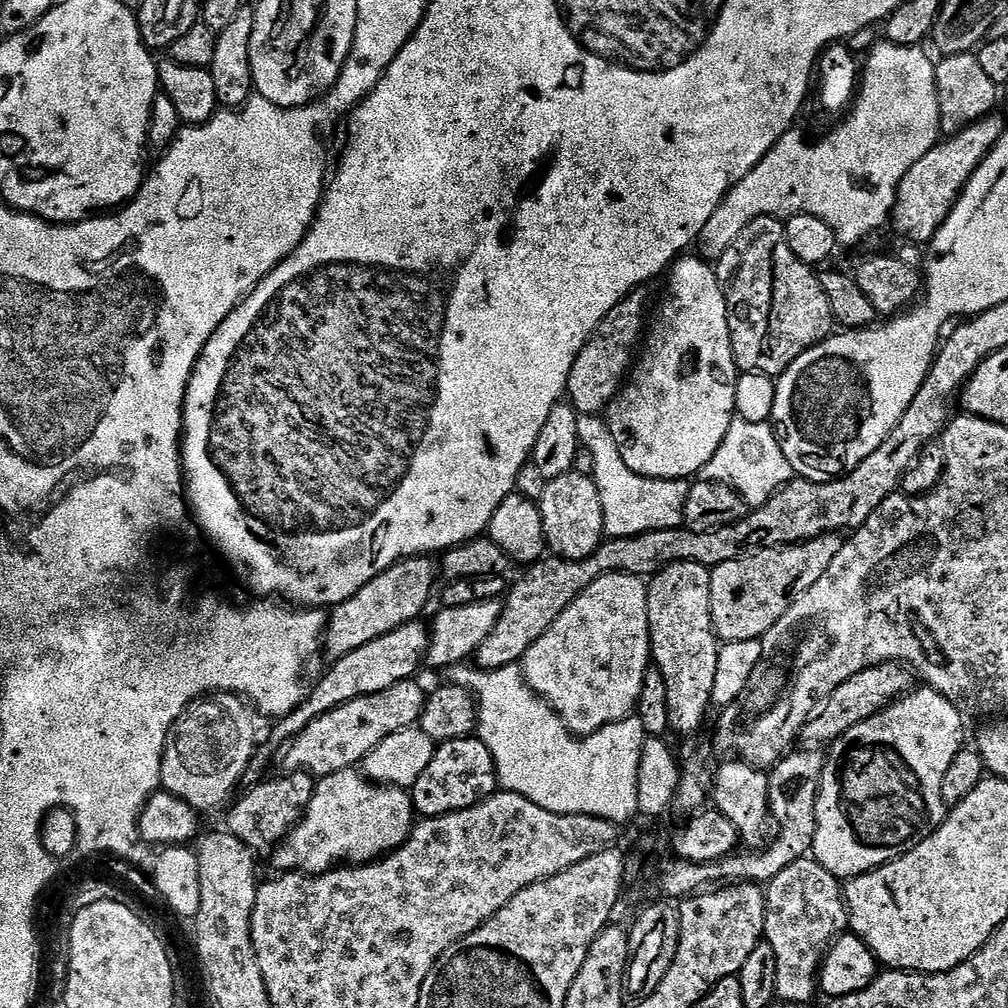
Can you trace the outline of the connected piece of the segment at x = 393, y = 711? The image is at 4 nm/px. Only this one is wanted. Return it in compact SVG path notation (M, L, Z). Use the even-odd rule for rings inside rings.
M415 679L403 680L398 686L390 686L390 690L382 690L382 694L354 698L354 702L330 710L330 714L314 718L314 722L287 745L283 753L285 769L289 773L307 772L315 778L355 769L382 738L390 738L390 734L398 734L419 721L426 692L416 683Z

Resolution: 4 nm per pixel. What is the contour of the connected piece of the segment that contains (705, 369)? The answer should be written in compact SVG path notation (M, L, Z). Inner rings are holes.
M696 254L681 255L679 259L671 265L670 271L666 276L666 281L668 280L668 297L660 304L660 317L658 317L653 324L651 321L650 327L647 329L646 335L642 340L642 351L639 353L638 359L634 364L636 384L631 384L631 382L625 383L606 409L608 434L616 444L616 452L620 456L620 461L624 463L635 476L647 476L649 480L683 480L685 478L692 478L692 476L695 477L703 467L714 458L715 451L721 446L723 438L726 436L727 431L730 430L732 421L736 416L736 385L734 381L738 376L738 369L736 366L736 359L732 353L732 343L730 342L730 336L728 334L726 296L722 288L716 285L716 280L712 277L712 272L707 267L711 268Z

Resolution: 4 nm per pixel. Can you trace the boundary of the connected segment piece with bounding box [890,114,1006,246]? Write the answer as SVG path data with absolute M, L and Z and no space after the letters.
M989 114L966 126L961 132L951 133L944 141L941 139L933 143L932 149L922 154L922 158L918 158L918 162L914 162L910 170L906 170L902 182L896 187L896 204L892 207L890 228L908 240L917 240L920 246L927 245L934 238L934 234L956 204L964 183L1005 132L1003 118L996 115Z

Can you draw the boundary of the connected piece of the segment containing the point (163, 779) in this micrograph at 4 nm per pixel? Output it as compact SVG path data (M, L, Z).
M208 694L187 704L180 717L170 726L164 743L164 754L160 757L160 783L163 791L200 814L205 814L219 804L227 805L228 795L235 790L236 783L239 785L243 781L244 772L252 761L252 753L258 747L251 715L253 713L249 705L241 697L231 694Z

